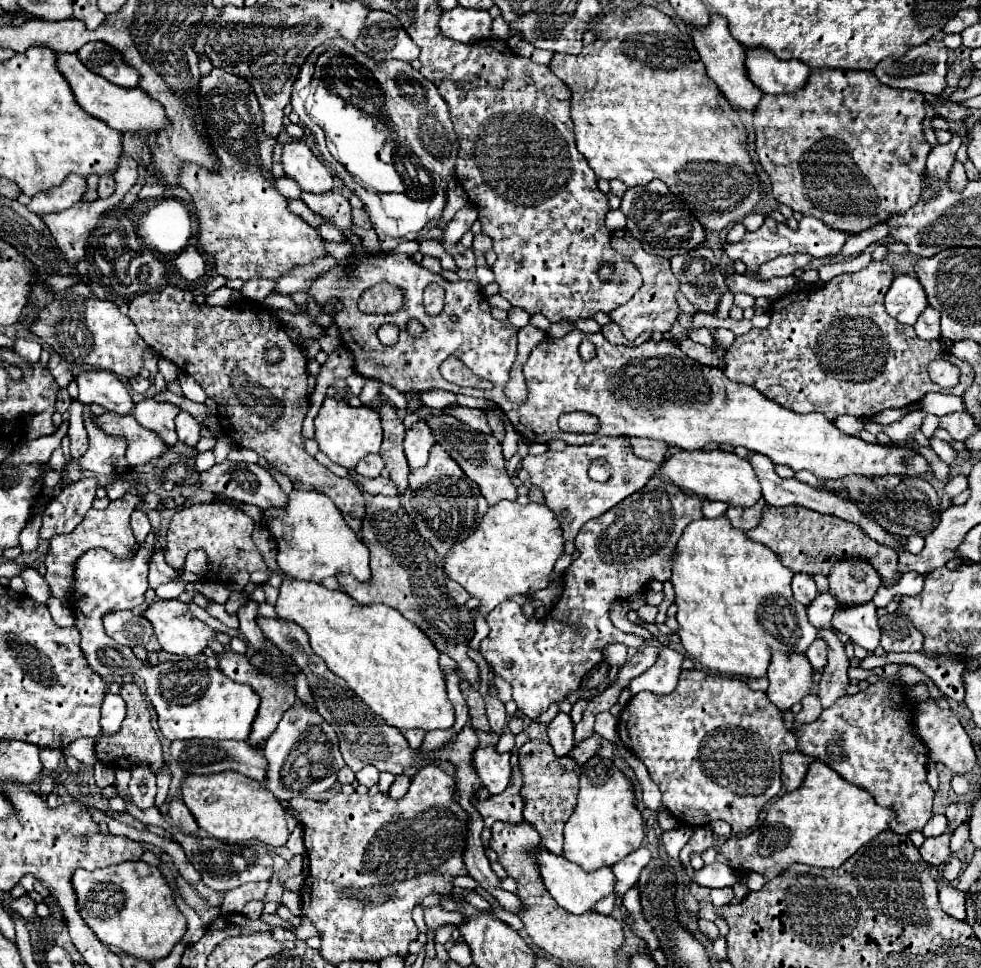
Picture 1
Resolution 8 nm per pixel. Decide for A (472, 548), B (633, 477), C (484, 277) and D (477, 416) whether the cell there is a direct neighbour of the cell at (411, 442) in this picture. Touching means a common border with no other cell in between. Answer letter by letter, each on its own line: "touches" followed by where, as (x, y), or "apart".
A: apart
B: apart
C: apart
D: apart

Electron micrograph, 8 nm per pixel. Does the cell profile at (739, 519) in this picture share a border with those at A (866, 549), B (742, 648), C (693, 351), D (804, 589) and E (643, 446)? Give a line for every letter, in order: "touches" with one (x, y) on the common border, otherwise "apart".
A: touches (758, 521)
B: touches (732, 525)
C: apart
D: apart
E: apart

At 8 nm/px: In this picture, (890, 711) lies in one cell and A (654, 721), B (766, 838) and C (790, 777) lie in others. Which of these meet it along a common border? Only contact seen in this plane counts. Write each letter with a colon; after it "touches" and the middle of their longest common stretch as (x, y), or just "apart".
A: touches (789, 730)
B: touches (861, 787)
C: touches (805, 754)

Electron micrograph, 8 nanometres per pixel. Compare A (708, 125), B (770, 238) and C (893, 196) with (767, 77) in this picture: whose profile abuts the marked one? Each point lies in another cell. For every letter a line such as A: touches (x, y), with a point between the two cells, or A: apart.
A: apart
B: apart
C: touches (792, 91)

